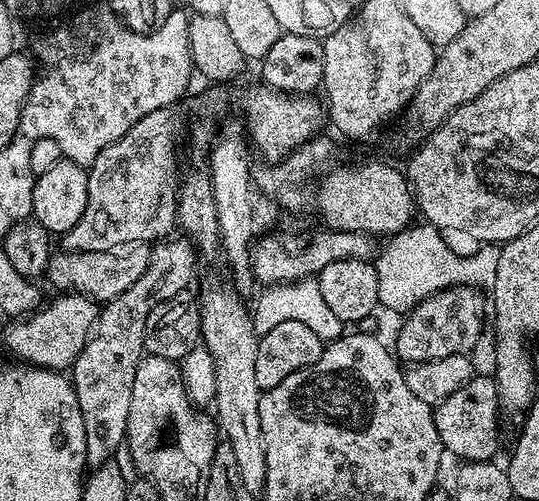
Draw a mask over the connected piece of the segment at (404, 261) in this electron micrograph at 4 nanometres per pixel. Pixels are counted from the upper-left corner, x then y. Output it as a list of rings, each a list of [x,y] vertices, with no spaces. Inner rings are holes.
[[[421,224],[406,227],[400,233],[393,235],[387,242],[386,248],[379,251],[375,266],[377,268],[377,298],[379,305],[385,310],[409,313],[428,296],[454,286],[473,286],[477,288],[493,287],[496,267],[499,264],[501,247],[497,243],[481,243],[472,254],[467,257],[454,252],[446,242],[447,238],[441,231]]]

